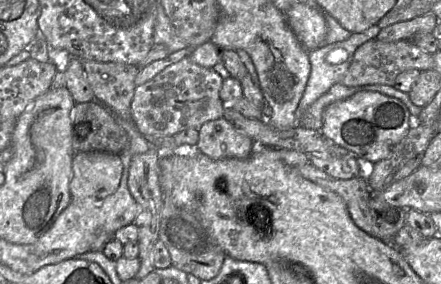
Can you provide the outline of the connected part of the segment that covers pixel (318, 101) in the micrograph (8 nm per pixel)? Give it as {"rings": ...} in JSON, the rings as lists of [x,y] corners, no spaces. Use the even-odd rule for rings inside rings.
{"rings":[[[375,24],[362,32],[351,33],[350,36],[343,41],[338,41],[308,51],[311,71],[295,111],[297,124],[300,124],[305,128],[320,131],[322,127],[323,112],[330,104],[345,100],[359,91],[364,91],[364,86],[341,86],[330,91],[329,89],[334,84],[340,83],[352,61],[355,50],[364,42],[375,39],[379,31],[379,26]]]}

